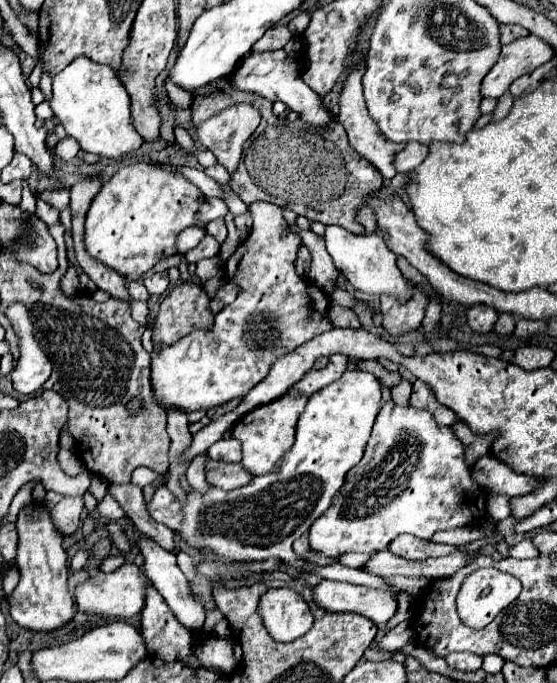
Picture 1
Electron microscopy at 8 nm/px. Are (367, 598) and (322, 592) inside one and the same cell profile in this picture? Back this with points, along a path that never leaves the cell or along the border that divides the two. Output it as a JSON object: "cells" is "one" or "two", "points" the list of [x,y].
{"cells":"one","points":[[346,606]]}

